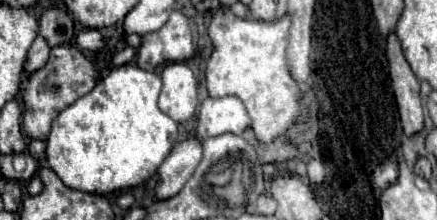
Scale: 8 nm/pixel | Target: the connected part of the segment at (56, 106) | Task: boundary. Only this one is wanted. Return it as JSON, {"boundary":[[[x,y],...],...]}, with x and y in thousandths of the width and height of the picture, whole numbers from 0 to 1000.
{"boundary":[[[130,205],[117,223],[112,241],[112,277],[98,314],[80,323],[76,341],[66,341],[66,359],[57,359],[53,405],[48,405],[48,441],[53,441],[53,586],[62,595],[66,623],[76,623],[76,641],[66,650],[66,695],[71,714],[98,732],[103,714],[103,641],[112,595],[117,595],[117,559],[121,541],[162,468],[172,468],[181,441],[190,441],[195,423],[204,423],[217,377],[222,377],[222,295],[208,286],[181,214],[167,205]]]}

